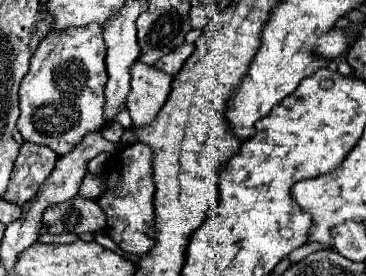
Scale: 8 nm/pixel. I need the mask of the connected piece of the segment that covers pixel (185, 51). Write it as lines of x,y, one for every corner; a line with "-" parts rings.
183,42
177,50
173,50
173,52
169,52
169,54
165,54
155,66
159,68
159,70
163,70
163,72
167,72
167,74
171,74
171,76
175,76
179,70
181,70
181,66
185,64
185,60
191,56
191,52
195,50
195,46
193,44
187,44
187,42

